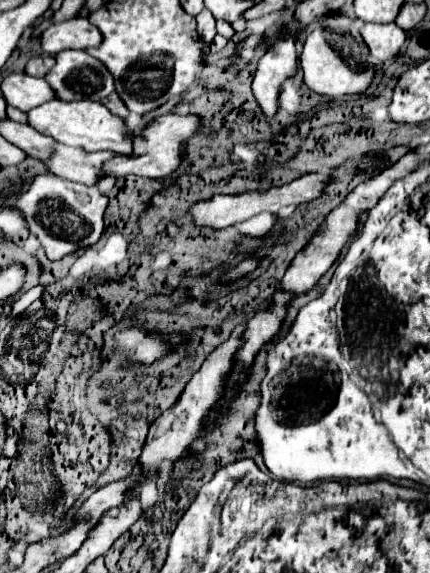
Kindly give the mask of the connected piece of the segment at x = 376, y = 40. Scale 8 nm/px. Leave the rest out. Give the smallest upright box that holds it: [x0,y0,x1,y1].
[360,24,406,62]

